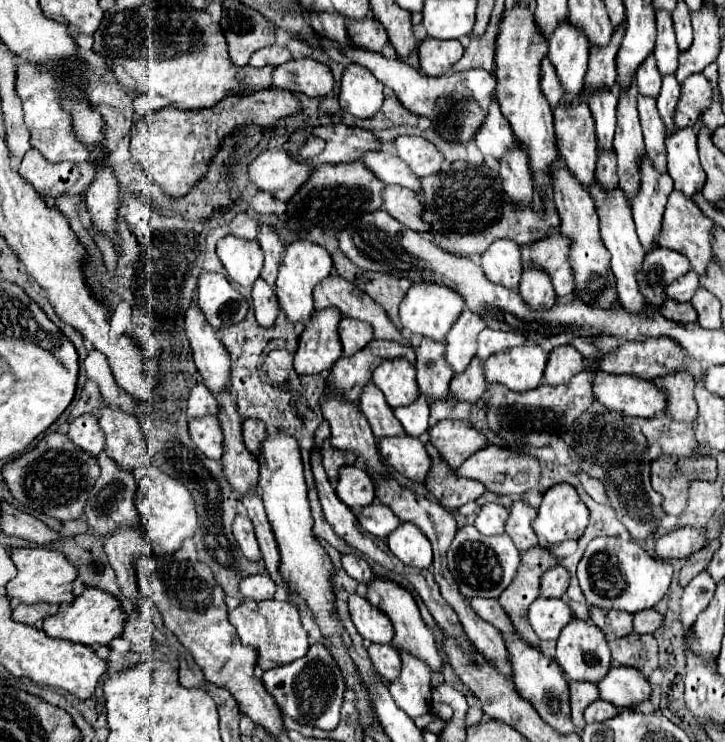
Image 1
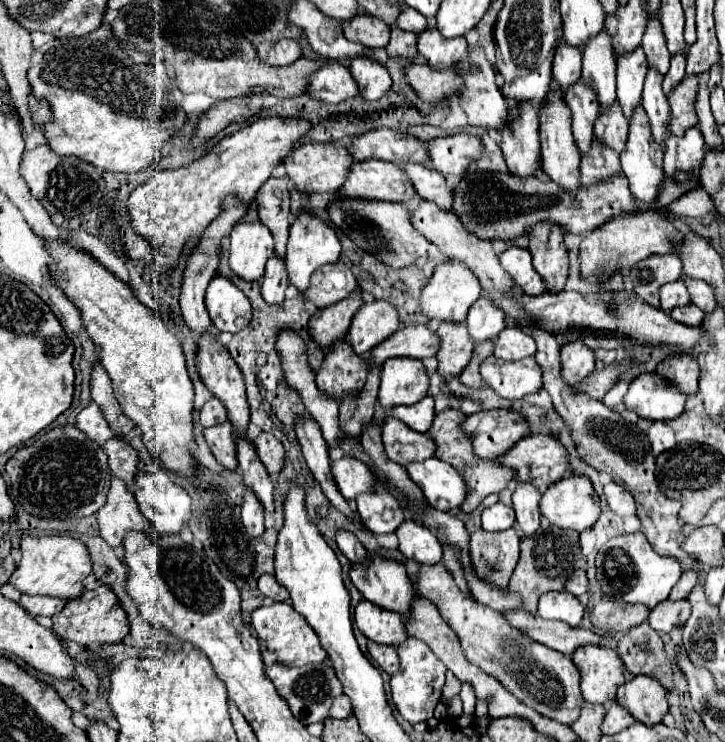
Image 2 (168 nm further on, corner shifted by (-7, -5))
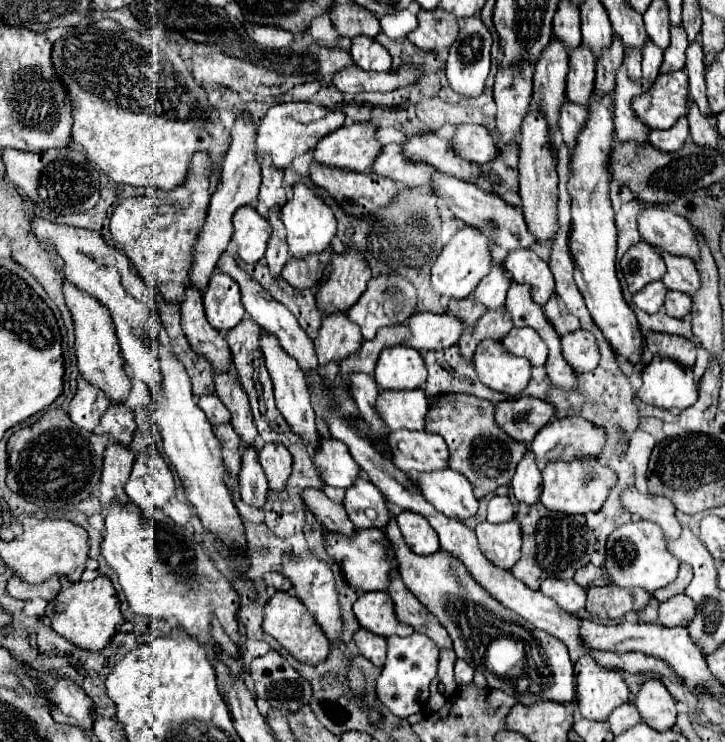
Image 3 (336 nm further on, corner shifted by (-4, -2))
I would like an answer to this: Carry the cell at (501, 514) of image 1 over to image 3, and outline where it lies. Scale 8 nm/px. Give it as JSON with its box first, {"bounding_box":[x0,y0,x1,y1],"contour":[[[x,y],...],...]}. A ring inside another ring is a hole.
{"bounding_box":[487,496,515,524],"contour":[[[493,496],[489,500],[489,506],[487,506],[487,522],[493,522],[493,524],[499,524],[499,522],[509,522],[515,518],[515,510],[513,510],[513,504],[507,496]]]}

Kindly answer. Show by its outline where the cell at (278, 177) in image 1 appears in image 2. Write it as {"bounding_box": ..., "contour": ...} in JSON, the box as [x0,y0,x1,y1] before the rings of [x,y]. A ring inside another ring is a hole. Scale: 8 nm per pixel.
{"bounding_box":[284,143,354,193],"contour":[[[306,143],[292,151],[288,161],[284,163],[286,175],[290,177],[292,185],[306,193],[336,193],[338,187],[346,181],[346,175],[350,173],[354,159],[350,159],[350,153],[346,147],[334,147],[326,143]]]}

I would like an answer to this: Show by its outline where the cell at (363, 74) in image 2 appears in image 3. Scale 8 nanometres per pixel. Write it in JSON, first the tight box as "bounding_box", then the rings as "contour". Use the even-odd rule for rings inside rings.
{"bounding_box":[349,36,391,72],"contour":[[[357,36],[355,40],[351,40],[349,54],[359,68],[369,68],[375,72],[389,72],[391,70],[389,52],[379,42],[367,40],[367,36]]]}

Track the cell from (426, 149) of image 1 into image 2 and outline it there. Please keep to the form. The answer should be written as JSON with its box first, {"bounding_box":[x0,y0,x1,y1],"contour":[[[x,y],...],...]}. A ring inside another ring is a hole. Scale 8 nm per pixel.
{"bounding_box":[428,133,482,177],"contour":[[[458,133],[448,137],[438,137],[428,143],[430,167],[440,171],[442,175],[462,177],[470,163],[474,163],[482,153],[480,137]]]}

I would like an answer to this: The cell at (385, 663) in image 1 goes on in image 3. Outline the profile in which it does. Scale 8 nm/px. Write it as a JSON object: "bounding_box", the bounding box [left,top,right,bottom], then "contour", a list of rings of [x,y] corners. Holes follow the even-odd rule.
{"bounding_box":[355,630,387,666],"contour":[[[359,630],[355,632],[355,644],[357,648],[361,650],[361,654],[371,660],[375,666],[383,666],[385,664],[385,656],[387,656],[387,642],[385,638],[377,636],[377,634],[371,634],[367,630]]]}

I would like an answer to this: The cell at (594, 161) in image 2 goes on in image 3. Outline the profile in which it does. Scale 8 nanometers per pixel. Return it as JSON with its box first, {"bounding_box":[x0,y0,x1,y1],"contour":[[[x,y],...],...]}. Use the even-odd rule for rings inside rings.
{"bounding_box":[559,104,589,156],"contour":[[[563,104],[561,112],[563,112],[563,116],[559,118],[561,134],[563,134],[563,140],[569,148],[569,156],[573,156],[573,150],[577,146],[577,136],[581,134],[581,130],[587,122],[589,110],[587,108],[571,108],[571,104]]]}

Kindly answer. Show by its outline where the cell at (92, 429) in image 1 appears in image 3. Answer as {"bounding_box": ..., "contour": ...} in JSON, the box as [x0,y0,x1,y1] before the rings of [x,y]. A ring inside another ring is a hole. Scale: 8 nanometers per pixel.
{"bounding_box":[69,380,109,430],"contour":[[[79,380],[77,394],[69,406],[71,420],[85,430],[95,430],[107,408],[109,400],[103,396],[103,392],[99,392],[99,388],[87,384],[85,380]]]}

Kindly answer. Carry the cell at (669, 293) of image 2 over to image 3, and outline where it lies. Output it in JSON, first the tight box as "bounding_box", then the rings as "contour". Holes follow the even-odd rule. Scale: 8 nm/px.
{"bounding_box":[633,280,667,314],"contour":[[[657,280],[657,282],[651,282],[647,284],[647,288],[643,288],[641,292],[637,292],[633,296],[633,302],[637,308],[653,314],[653,312],[659,312],[663,308],[663,302],[665,302],[665,296],[667,296],[667,286]]]}

